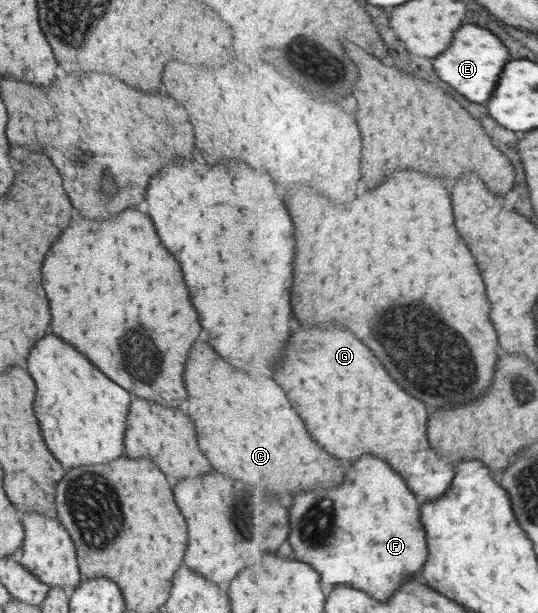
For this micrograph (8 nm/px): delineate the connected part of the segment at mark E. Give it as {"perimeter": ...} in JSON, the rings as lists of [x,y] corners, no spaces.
{"perimeter":[[[468,24],[468,26],[462,26],[462,32],[458,32],[458,40],[454,48],[438,56],[434,64],[442,80],[450,84],[450,87],[454,87],[472,102],[488,104],[489,100],[496,95],[496,90],[504,78],[505,69],[513,60],[508,46],[492,30]]]}

